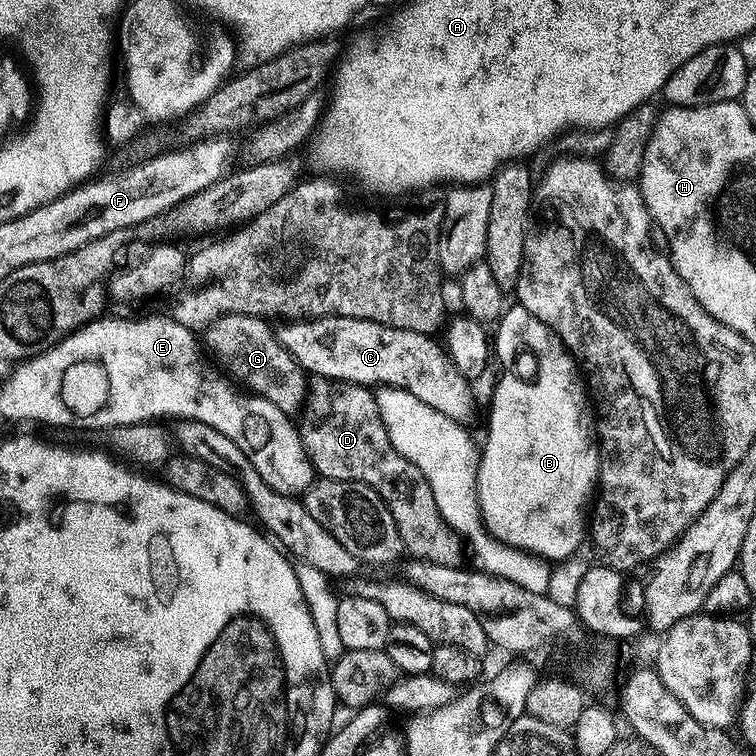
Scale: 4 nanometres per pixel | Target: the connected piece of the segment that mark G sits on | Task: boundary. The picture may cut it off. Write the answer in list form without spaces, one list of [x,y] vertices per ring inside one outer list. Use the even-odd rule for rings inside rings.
[[[242,313],[220,315],[202,332],[202,344],[207,355],[237,385],[245,384],[240,386],[249,393],[261,396],[266,402],[278,406],[278,410],[289,414],[301,411],[306,394],[306,373],[296,363],[296,359],[281,347],[273,329],[265,319],[258,316],[244,316]]]

